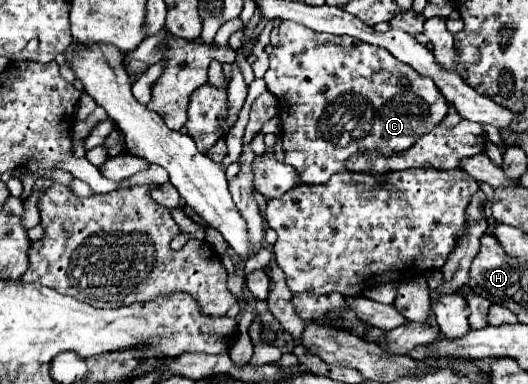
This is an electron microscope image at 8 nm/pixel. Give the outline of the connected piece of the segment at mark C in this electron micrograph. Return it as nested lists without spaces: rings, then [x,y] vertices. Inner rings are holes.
[[[283,21],[279,25],[279,45],[269,55],[269,63],[265,83],[279,99],[285,163],[293,165],[307,185],[325,183],[331,175],[345,173],[345,163],[353,155],[381,153],[391,157],[393,153],[407,151],[419,137],[437,127],[449,109],[431,79],[403,65],[385,49],[353,37],[317,33],[295,21]]]

